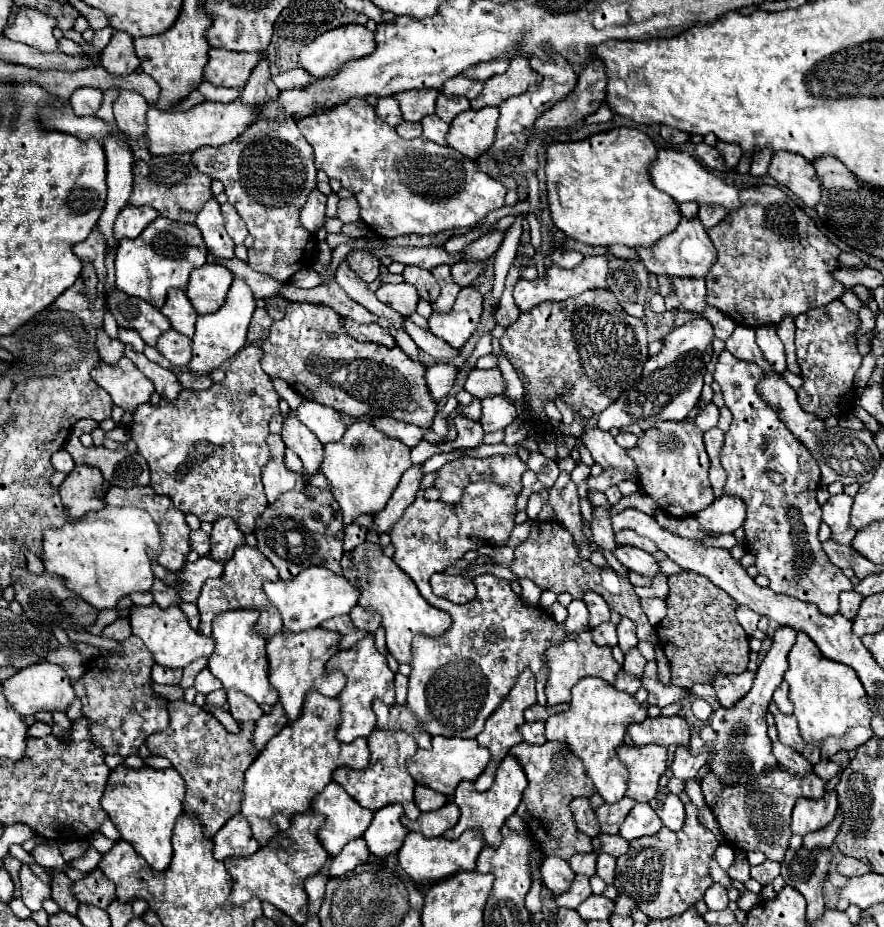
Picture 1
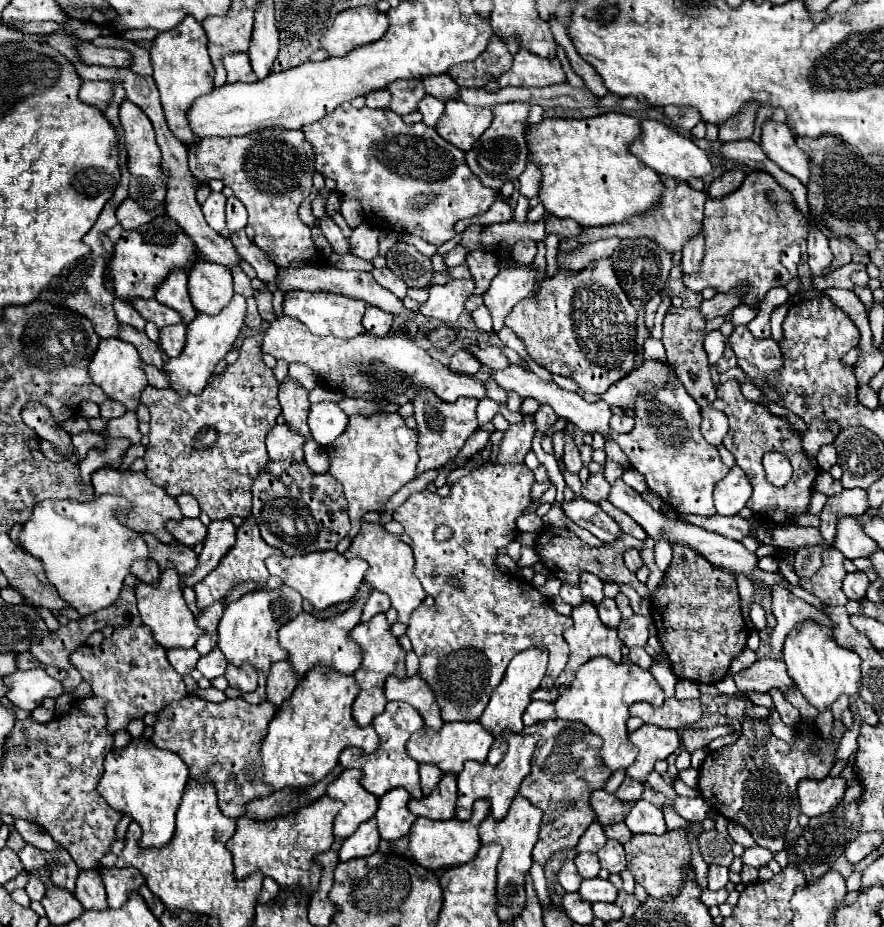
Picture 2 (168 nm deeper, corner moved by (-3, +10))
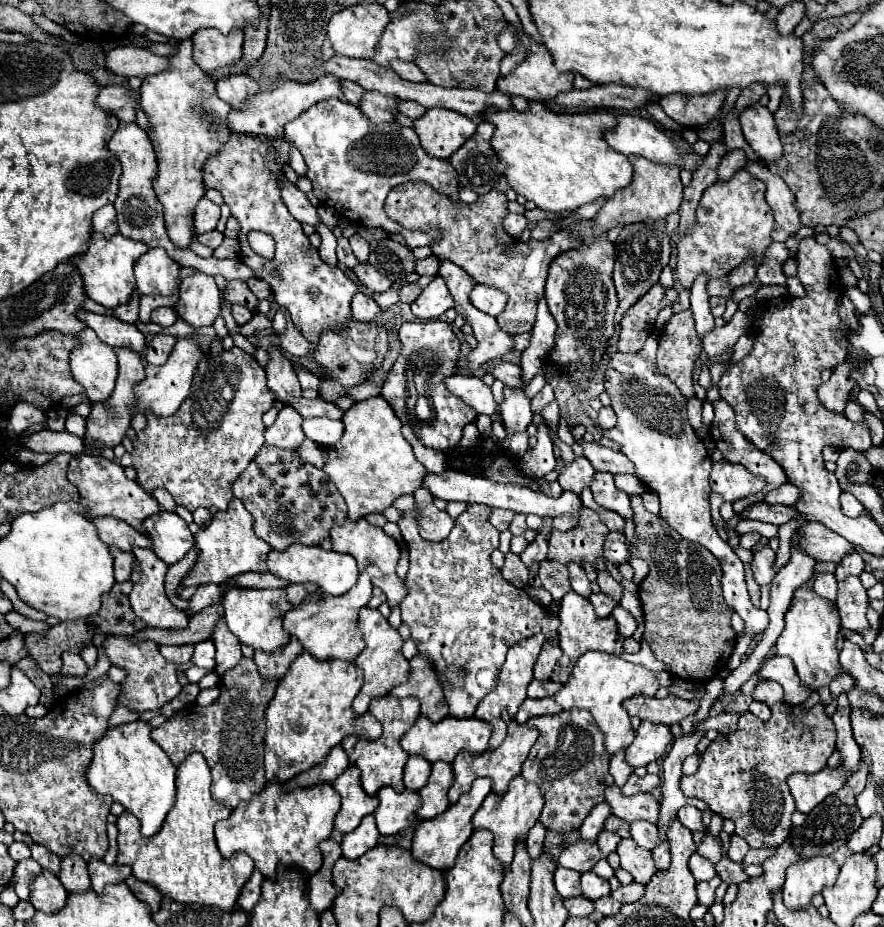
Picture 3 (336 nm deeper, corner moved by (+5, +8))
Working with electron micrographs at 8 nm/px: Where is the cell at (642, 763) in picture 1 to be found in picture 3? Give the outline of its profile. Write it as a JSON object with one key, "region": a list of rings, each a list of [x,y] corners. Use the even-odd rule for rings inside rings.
{"region":[[[642,722],[640,728],[636,730],[634,742],[626,748],[626,762],[632,768],[648,766],[650,762],[666,756],[666,750],[672,744],[672,740],[674,734],[670,732],[670,726]]]}

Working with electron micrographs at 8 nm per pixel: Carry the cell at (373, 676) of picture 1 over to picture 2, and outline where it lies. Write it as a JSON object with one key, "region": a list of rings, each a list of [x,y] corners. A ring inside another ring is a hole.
{"region":[[[376,614],[370,622],[360,622],[352,632],[350,638],[360,646],[362,650],[362,664],[360,668],[354,672],[354,678],[360,686],[360,694],[352,704],[352,716],[356,720],[356,724],[360,728],[370,726],[372,718],[378,716],[384,706],[386,706],[386,698],[382,692],[382,684],[388,676],[396,676],[396,678],[406,678],[406,668],[404,668],[404,656],[406,652],[400,648],[398,640],[390,634],[390,624],[386,622],[384,614]]]}

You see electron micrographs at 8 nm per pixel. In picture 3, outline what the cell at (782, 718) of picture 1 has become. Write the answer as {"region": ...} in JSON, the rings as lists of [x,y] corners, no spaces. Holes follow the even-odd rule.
{"region":[[[760,680],[752,692],[752,698],[754,700],[762,700],[766,702],[768,706],[774,706],[776,702],[782,702],[782,686],[778,686],[778,682],[772,682],[772,680]]]}

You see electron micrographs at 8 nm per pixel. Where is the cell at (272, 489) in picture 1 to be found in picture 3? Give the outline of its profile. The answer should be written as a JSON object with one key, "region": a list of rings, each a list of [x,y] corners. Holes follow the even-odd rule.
{"region":[[[284,406],[276,418],[276,422],[266,428],[266,444],[278,446],[284,450],[296,450],[304,440],[304,430],[302,430],[302,418],[300,414]]]}

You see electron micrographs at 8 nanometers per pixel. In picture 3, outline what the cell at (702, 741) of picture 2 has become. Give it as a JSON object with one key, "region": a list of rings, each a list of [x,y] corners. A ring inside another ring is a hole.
{"region":[[[720,712],[716,716],[710,716],[706,718],[704,722],[696,724],[696,730],[700,732],[708,732],[708,730],[716,730],[720,734],[730,734],[736,730],[736,724],[738,724],[738,714],[730,714],[730,712]]]}

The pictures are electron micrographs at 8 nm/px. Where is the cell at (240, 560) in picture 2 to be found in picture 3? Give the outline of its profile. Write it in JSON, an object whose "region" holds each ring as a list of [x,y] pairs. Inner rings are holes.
{"region":[[[230,500],[228,510],[216,512],[210,526],[206,530],[194,534],[198,558],[188,572],[188,576],[182,580],[182,586],[200,586],[206,582],[222,584],[232,576],[238,576],[242,572],[266,572],[266,556],[270,552],[270,546],[260,540],[254,534],[254,518],[248,514],[244,504],[240,500]]]}

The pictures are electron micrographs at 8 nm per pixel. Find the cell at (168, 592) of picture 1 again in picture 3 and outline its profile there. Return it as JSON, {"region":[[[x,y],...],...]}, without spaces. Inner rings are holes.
{"region":[[[110,546],[110,552],[114,556],[114,578],[116,582],[130,580],[130,574],[134,570],[134,556],[130,552],[122,552],[116,546]]]}

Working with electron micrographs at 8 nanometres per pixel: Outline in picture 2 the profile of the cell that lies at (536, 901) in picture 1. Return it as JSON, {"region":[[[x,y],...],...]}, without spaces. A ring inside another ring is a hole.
{"region":[[[558,720],[556,738],[540,740],[532,756],[532,772],[520,784],[520,794],[544,812],[540,826],[540,840],[534,846],[532,858],[540,866],[546,866],[550,856],[558,850],[570,850],[578,844],[578,838],[594,822],[590,812],[590,792],[604,786],[610,778],[610,770],[598,760],[598,748],[602,738],[594,736],[584,724]]]}

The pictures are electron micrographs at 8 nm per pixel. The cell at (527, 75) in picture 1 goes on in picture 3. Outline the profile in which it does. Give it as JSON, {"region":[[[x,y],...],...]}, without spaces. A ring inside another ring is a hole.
{"region":[[[530,38],[528,58],[510,76],[498,80],[496,88],[500,92],[522,96],[526,100],[546,102],[566,90],[572,90],[572,82],[574,74],[558,72],[546,46]]]}

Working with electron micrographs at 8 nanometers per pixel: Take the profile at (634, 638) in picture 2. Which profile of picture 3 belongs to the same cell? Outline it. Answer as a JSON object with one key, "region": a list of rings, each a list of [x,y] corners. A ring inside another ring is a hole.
{"region":[[[620,604],[612,610],[612,616],[614,616],[616,622],[618,622],[618,630],[620,630],[620,634],[622,634],[624,638],[630,638],[630,636],[634,634],[636,626],[638,626],[638,622],[634,620],[634,616],[632,616],[628,610],[624,610]]]}

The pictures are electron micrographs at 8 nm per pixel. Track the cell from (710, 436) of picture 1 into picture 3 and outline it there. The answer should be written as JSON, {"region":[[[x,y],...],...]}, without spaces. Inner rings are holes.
{"region":[[[690,398],[686,408],[688,408],[688,420],[692,428],[700,428],[702,426],[702,402],[698,398]]]}

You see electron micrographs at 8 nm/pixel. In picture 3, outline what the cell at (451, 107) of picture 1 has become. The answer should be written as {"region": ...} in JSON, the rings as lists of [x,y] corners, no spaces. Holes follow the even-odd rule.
{"region":[[[394,60],[394,62],[390,62],[390,68],[400,78],[404,78],[404,80],[410,80],[410,82],[426,82],[422,70],[418,70],[418,66],[412,64],[412,62],[398,62],[398,60]]]}

